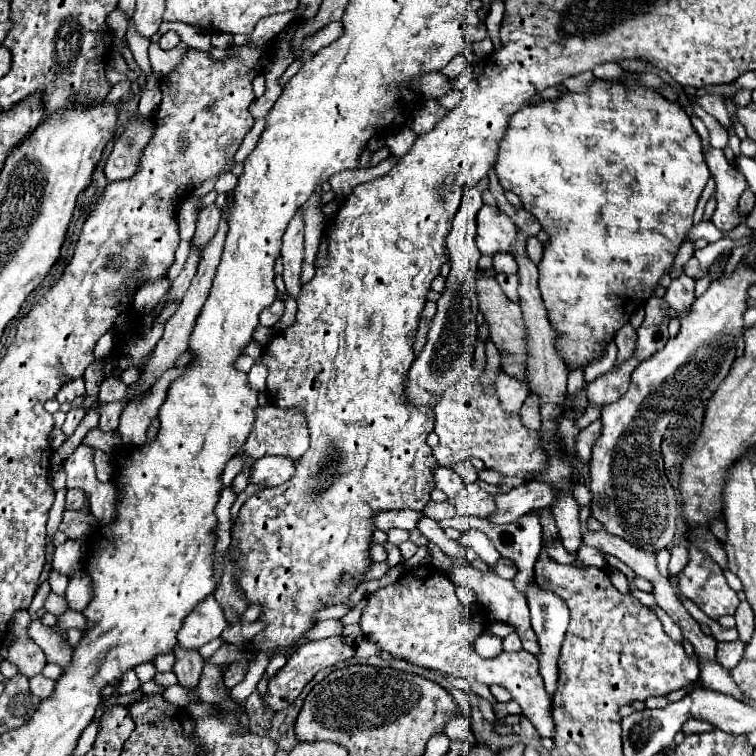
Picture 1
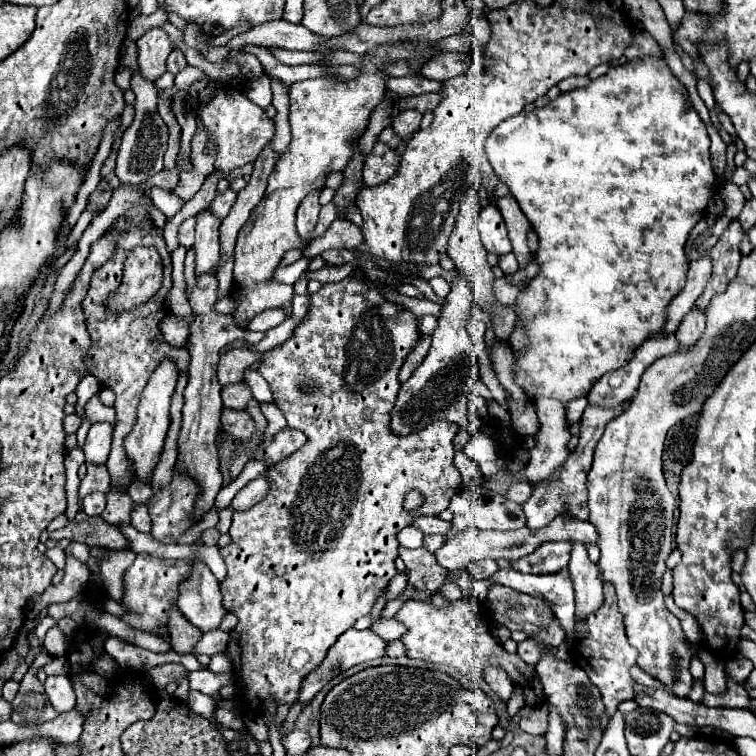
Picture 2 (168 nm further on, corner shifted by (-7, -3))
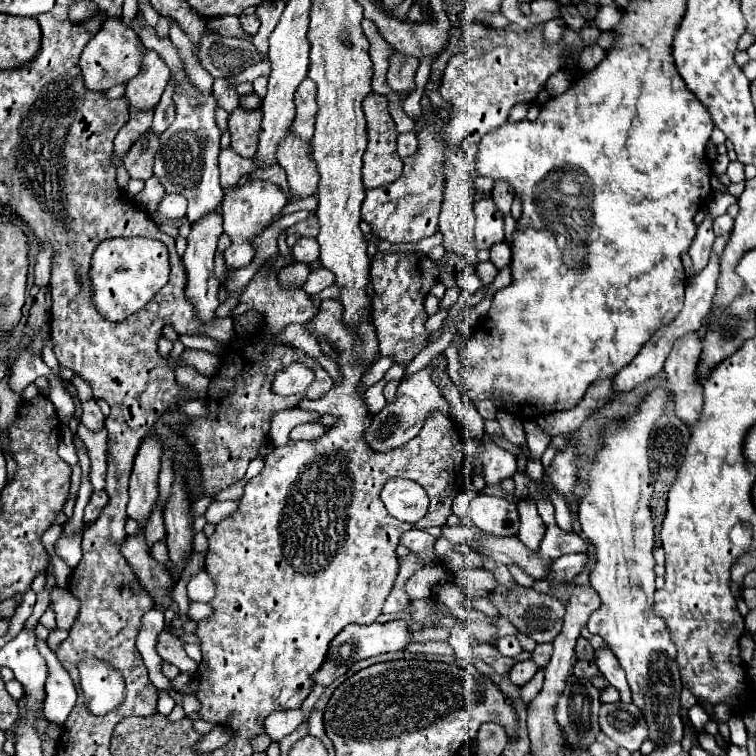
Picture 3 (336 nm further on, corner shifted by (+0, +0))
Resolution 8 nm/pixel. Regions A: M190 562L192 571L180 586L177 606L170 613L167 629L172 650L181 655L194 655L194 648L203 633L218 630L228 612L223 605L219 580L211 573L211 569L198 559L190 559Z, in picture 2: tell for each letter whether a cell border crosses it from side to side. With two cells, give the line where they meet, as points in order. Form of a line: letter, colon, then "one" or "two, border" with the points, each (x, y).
A: two, border (175, 607), (188, 621), (202, 633)

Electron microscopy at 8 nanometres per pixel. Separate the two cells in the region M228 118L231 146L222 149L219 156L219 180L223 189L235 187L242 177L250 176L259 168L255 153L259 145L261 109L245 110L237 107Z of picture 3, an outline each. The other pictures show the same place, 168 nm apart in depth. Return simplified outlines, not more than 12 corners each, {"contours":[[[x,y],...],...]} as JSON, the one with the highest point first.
{"contours":[[[239,106],[227,126],[231,149],[255,158],[263,121],[262,110]],[[231,146],[219,156],[223,189],[259,168],[255,158],[239,156]]]}

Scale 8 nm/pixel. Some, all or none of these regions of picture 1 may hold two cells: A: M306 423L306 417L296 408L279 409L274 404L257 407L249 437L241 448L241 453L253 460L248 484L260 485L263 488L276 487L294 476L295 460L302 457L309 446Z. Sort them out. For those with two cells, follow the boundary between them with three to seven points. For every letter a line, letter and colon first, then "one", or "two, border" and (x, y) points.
A: two, border (295, 459), (290, 456), (265, 455), (253, 460)

